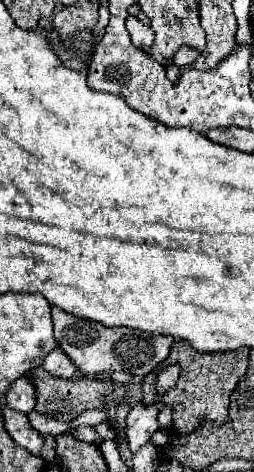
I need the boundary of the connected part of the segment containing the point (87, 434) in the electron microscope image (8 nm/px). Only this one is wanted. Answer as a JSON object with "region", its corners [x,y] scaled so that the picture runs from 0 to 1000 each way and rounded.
{"region":[[[315,903],[315,907],[276,911],[276,915],[283,915],[283,924],[299,924],[323,936],[370,936],[378,945],[402,941],[402,928],[386,924],[386,915],[370,907],[354,907],[354,903]]]}

